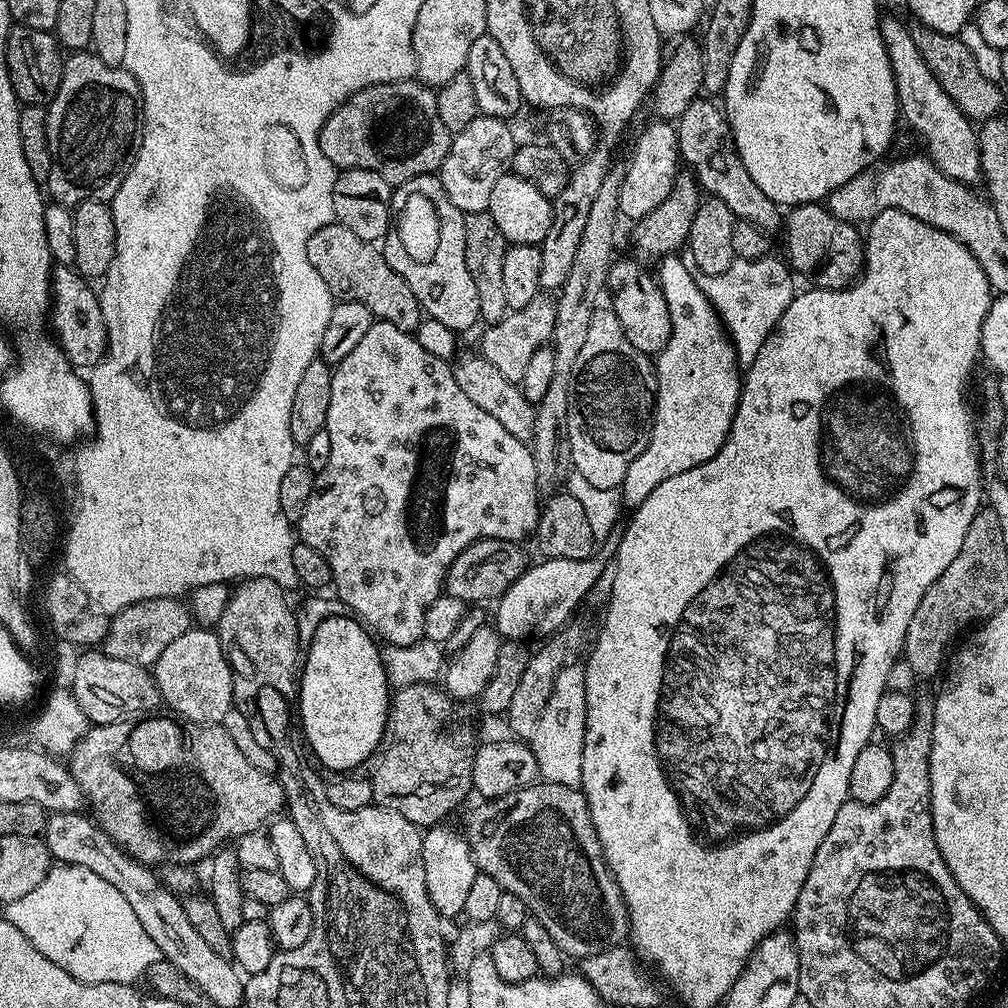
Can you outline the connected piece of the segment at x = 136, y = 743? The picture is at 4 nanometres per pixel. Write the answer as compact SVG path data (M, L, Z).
M152 714L147 718L137 719L133 723L137 724L125 736L125 725L120 722L114 724L98 724L89 727L88 731L84 733L84 737L78 741L70 754L70 761L72 760L72 764L70 763L70 771L73 778L78 782L81 792L84 793L87 807L92 807L93 813L91 812L91 815L94 817L96 823L103 828L106 835L127 856L132 856L138 863L149 866L157 866L156 864L160 864L159 866L167 866L170 864L192 866L195 865L195 860L207 861L212 853L225 842L232 842L242 835L261 831L269 821L279 817L285 811L284 788L280 785L279 779L271 772L258 770L258 766L254 766L254 762L250 762L250 758L246 758L246 754L242 754L242 750L238 750L238 746L234 746L234 741L230 739L230 734L226 734L223 726L218 724L181 722L171 715L168 715L169 717L160 715Z

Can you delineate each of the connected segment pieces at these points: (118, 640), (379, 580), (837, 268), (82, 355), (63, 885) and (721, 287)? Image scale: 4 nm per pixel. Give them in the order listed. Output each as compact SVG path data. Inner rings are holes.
M163 596L153 600L143 600L134 606L126 606L110 619L109 630L103 643L102 651L110 658L122 658L126 662L134 662L151 666L162 655L162 650L174 642L174 638L182 638L189 628L193 627L194 617L187 603L175 596Z
M376 320L370 326L370 330L366 330L366 334L359 340L358 346L354 346L354 350L350 350L350 354L346 354L346 358L342 358L340 364L332 368L332 381L330 382L330 410L328 411L328 422L326 430L330 434L330 462L326 462L326 466L322 471L316 473L316 481L314 482L314 494L310 494L310 502L306 502L306 510L302 513L302 518L298 521L298 536L301 541L310 546L314 546L314 550L318 550L318 554L322 554L322 558L326 558L326 562L332 571L332 584L336 592L349 604L351 611L381 641L392 644L393 649L408 648L411 644L420 644L425 639L424 623L426 622L426 610L432 605L437 598L445 591L446 581L448 578L448 567L454 562L454 558L458 558L458 554L462 554L462 550L466 550L466 546L470 546L476 540L514 540L523 541L523 536L531 537L536 531L536 523L540 521L540 510L542 507L542 493L538 482L536 481L536 471L534 470L534 458L532 457L532 449L525 441L514 438L514 434L510 434L510 430L506 430L506 426L500 425L494 418L490 418L490 414L486 414L486 410L482 410L482 406L477 406L475 402L467 396L456 381L456 373L453 365L447 360L441 360L439 356L430 354L430 350L426 350L417 342L415 335L411 332L404 332L398 326L394 326L385 320Z
M800 202L792 213L787 213L782 224L784 232L784 248L788 251L786 260L797 273L800 272L817 288L846 288L864 271L864 246L862 232L857 225L842 222L834 213L820 202Z
M60 266L53 271L50 328L56 343L77 370L91 369L108 350L108 331L102 318L102 306L97 289L81 276L75 267Z
M76 864L53 867L22 898L7 901L6 919L50 962L62 966L66 974L87 984L137 983L154 962L162 957L150 934L142 930L130 902L98 874Z
M769 254L757 260L737 258L730 266L730 270L726 270L726 274L699 277L700 289L706 293L713 308L716 309L716 315L720 317L720 323L724 325L726 335L736 350L736 359L748 356L748 366L752 365L754 358L758 358L758 350L762 350L762 342L766 342L766 338L778 326L782 314L786 314L786 306L790 306L798 291L798 285L792 281L793 269L783 259L775 260L774 256Z

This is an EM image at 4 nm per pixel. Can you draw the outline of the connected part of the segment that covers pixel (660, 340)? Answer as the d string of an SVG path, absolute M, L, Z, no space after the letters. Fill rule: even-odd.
M617 259L608 271L607 291L612 292L611 311L615 312L622 326L622 334L630 341L634 350L642 350L649 358L659 356L660 351L670 342L672 323L670 310L666 306L666 294L662 294L659 279L644 268L639 268L632 260Z

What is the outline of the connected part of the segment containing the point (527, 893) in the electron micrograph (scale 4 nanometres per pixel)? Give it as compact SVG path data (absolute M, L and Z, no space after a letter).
M547 782L527 784L525 788L520 788L517 792L501 796L498 800L480 802L480 805L469 814L468 821L465 822L464 828L462 827L462 832L470 846L472 857L476 859L477 869L490 874L490 878L494 878L494 882L498 882L498 886L503 888L505 892L516 894L525 903L527 915L537 919L549 931L550 937L558 945L565 957L576 956L575 958L583 958L598 954L600 951L606 951L607 948L611 948L613 945L623 945L625 943L626 937L630 932L628 907L624 901L624 896L620 893L616 877L612 875L611 870L608 869L608 863L604 860L604 851L596 837L596 827L590 818L588 803L580 788L558 786Z

